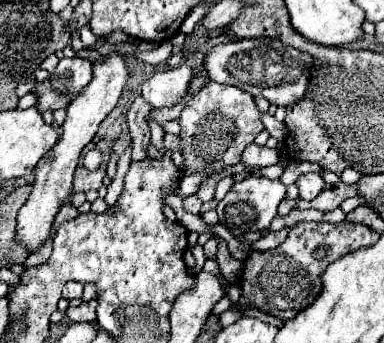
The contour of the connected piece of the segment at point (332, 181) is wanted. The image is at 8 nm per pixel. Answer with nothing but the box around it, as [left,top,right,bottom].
[296,171,356,211]

